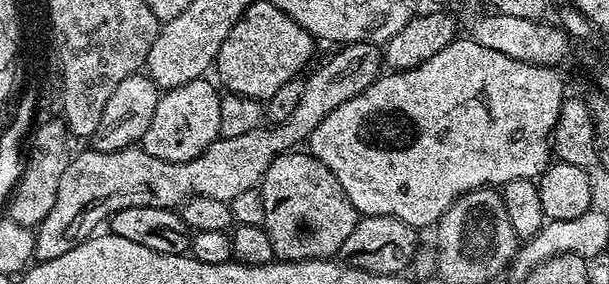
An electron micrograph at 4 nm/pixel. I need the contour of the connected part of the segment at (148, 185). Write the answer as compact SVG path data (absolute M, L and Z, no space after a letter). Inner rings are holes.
M377 43L347 44L335 52L338 53L327 64L320 65L310 77L302 80L300 102L296 102L296 110L292 110L288 118L273 126L248 130L248 134L240 134L240 138L213 140L204 154L188 162L168 162L148 154L140 146L115 152L87 150L79 156L77 153L60 177L56 202L52 210L48 210L48 218L44 218L34 232L34 260L41 262L68 254L68 250L95 235L97 224L105 225L110 217L132 206L177 209L194 196L229 202L243 190L259 187L274 157L305 145L312 130L316 130L336 106L348 102L348 98L356 98L356 94L368 90L368 86L383 75L384 52Z

